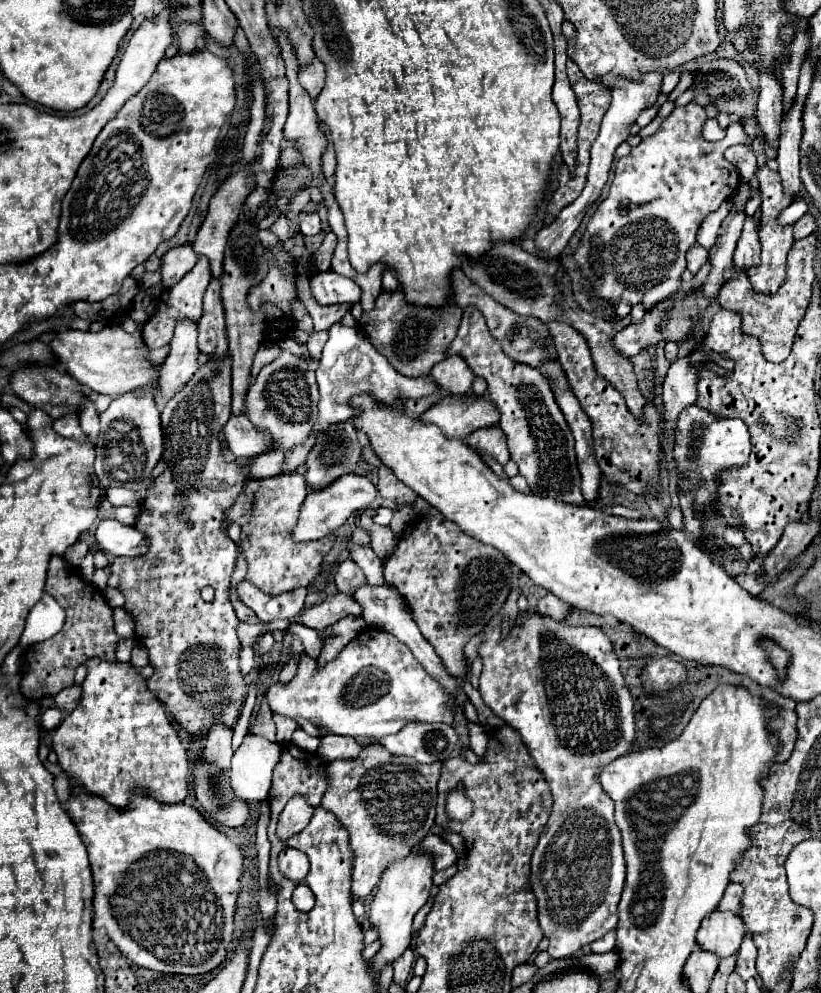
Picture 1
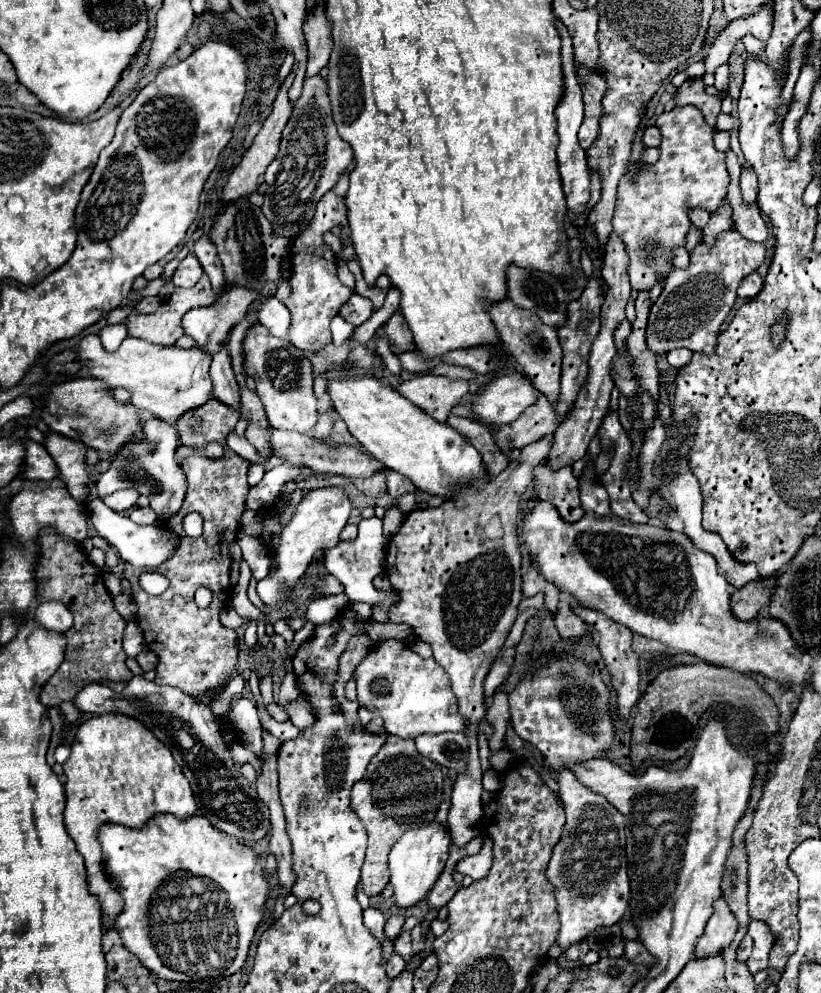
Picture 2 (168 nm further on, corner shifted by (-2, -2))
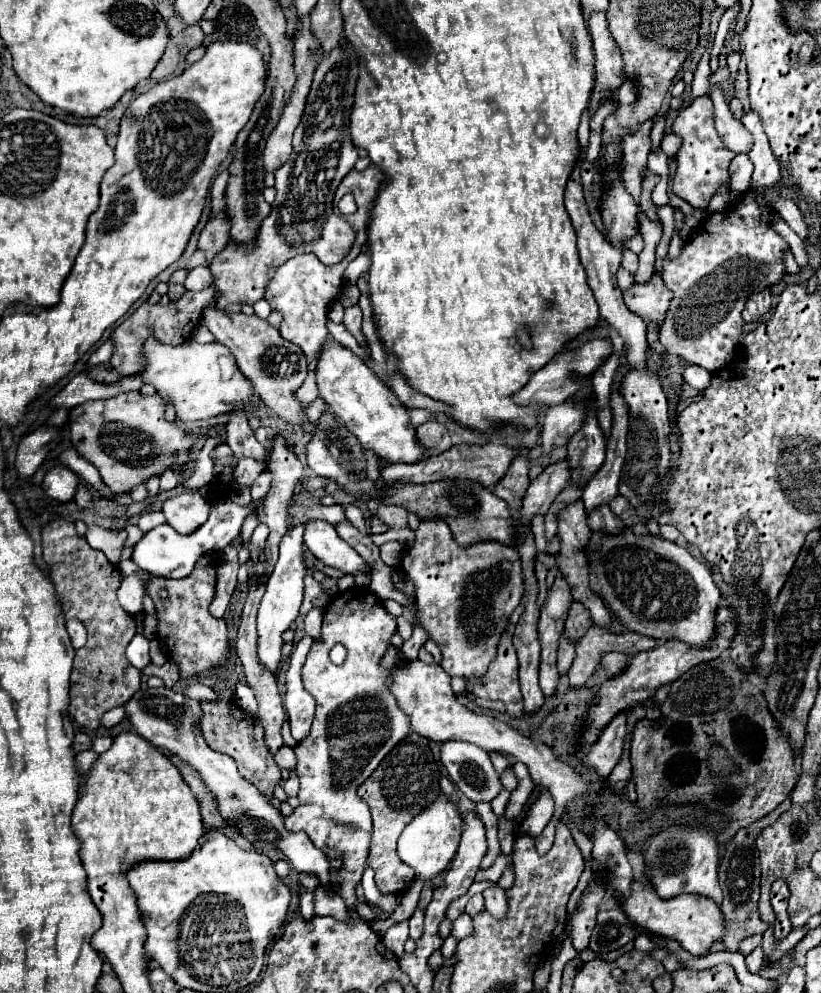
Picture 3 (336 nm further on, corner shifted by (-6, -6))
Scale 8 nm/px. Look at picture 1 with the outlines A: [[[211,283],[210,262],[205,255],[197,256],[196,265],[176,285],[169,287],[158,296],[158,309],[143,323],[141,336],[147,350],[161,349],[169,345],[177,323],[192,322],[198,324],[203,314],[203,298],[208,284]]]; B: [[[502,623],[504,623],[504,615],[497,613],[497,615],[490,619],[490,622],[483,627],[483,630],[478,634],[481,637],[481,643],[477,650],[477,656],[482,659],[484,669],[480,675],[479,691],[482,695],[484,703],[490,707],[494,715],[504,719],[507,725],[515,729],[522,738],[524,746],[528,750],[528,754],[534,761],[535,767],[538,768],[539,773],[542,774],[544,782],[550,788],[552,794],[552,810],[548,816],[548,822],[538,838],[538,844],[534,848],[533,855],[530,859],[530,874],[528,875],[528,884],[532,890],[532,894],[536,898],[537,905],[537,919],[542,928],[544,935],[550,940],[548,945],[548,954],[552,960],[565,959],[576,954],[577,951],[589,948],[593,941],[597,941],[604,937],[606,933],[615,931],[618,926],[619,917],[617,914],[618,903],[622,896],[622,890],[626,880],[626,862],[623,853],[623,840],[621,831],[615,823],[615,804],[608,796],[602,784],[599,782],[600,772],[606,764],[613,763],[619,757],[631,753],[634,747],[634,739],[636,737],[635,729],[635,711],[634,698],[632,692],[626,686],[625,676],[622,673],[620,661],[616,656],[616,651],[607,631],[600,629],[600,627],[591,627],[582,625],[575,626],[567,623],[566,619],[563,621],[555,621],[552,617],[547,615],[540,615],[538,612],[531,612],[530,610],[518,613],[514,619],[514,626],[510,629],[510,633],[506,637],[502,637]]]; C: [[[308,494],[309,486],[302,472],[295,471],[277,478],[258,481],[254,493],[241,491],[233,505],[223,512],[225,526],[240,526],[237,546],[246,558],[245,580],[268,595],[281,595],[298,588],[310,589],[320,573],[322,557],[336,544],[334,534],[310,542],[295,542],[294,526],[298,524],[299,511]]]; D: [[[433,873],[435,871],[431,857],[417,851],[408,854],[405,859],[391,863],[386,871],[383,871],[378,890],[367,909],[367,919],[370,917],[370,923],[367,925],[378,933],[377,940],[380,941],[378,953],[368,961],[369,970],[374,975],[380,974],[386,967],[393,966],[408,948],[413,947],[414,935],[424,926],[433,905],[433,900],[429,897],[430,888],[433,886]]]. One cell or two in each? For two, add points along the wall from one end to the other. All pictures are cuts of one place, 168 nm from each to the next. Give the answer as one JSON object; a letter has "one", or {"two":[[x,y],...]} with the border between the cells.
{"A":"one","B":"one","C":"one","D":{"two":[[430,899],[413,917],[411,928],[414,934]]}}

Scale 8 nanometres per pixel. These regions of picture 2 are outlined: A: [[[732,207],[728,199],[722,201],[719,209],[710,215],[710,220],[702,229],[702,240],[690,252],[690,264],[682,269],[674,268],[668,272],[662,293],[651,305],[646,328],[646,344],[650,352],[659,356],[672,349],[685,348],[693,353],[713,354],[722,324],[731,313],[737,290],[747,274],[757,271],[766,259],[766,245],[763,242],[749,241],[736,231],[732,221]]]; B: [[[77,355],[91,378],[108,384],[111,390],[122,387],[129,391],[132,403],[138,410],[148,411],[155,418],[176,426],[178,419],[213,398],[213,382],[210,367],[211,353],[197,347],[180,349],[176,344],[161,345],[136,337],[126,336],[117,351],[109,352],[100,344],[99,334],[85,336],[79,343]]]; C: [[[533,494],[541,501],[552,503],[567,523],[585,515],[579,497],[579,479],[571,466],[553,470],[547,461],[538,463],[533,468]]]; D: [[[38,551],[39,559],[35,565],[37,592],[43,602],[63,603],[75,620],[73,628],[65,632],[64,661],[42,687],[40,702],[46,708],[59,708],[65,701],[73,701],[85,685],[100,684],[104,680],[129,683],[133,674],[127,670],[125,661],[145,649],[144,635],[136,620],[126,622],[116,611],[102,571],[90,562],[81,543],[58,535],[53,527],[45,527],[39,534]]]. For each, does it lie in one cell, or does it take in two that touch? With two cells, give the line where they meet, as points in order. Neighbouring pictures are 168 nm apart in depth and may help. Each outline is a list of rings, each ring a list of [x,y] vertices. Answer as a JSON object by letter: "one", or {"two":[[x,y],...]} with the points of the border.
{"A":{"two":[[734,228],[722,230],[715,237],[712,244],[701,242]]},"B":"one","C":"one","D":{"two":[[127,622],[122,635],[122,647],[127,657]]}}

